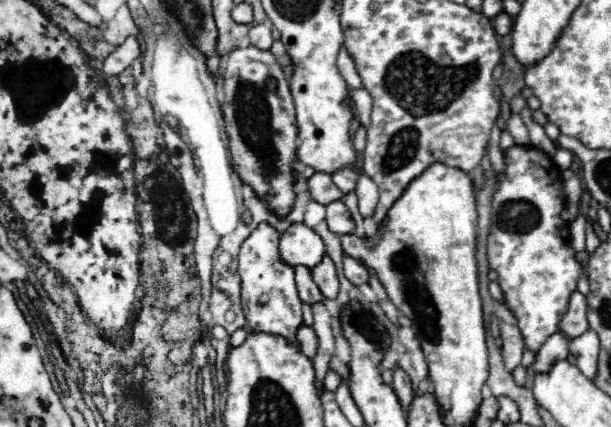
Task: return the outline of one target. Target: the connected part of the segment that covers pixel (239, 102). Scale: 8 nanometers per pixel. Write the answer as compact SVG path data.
M254 47L234 49L224 63L220 97L224 129L228 133L236 175L252 187L252 191L268 205L274 215L286 217L294 209L296 199L296 175L292 163L298 159L298 127L290 87L274 55Z

